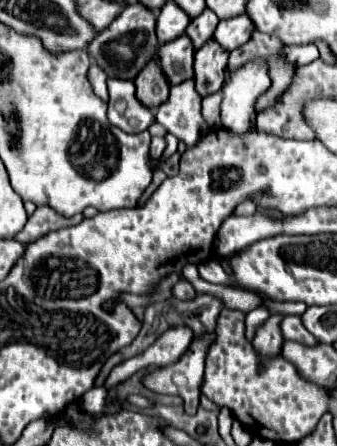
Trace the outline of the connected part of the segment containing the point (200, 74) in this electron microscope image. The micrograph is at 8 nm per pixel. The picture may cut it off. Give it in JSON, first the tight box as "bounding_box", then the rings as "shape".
{"bounding_box":[195,38,229,96],"shape":[[[211,38],[195,52],[195,90],[201,96],[219,92],[225,80],[229,52],[221,48],[221,44]]]}

